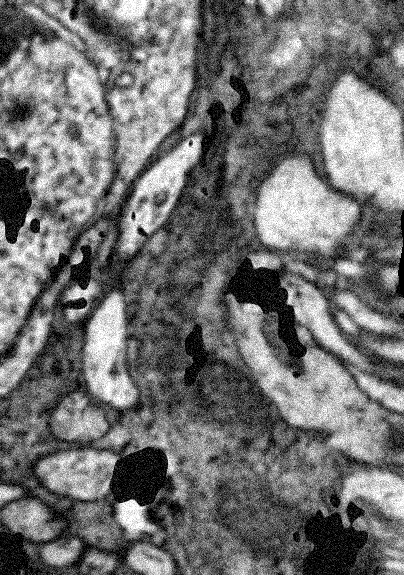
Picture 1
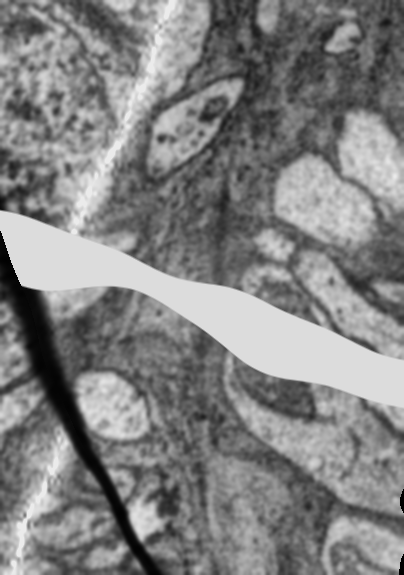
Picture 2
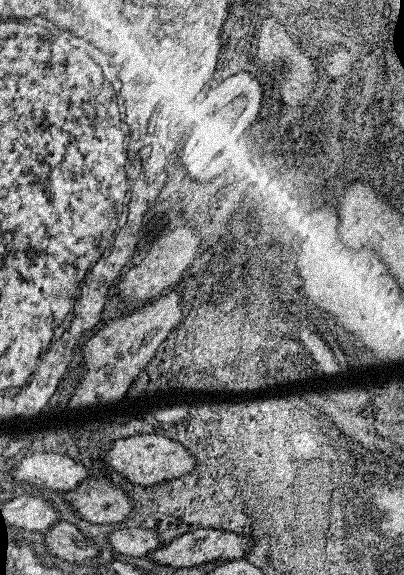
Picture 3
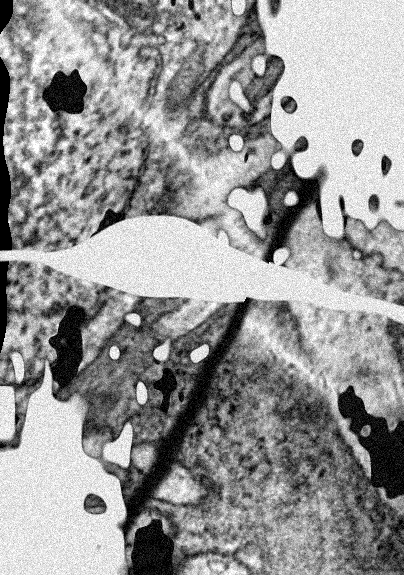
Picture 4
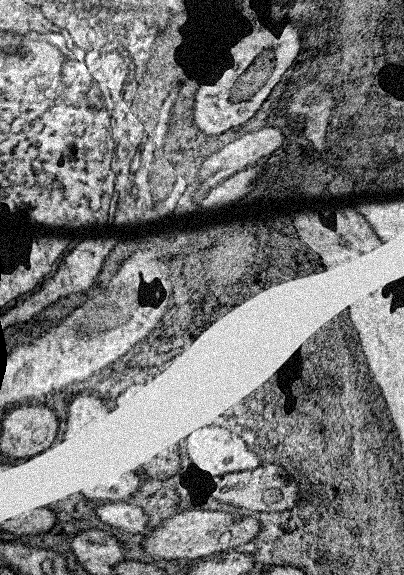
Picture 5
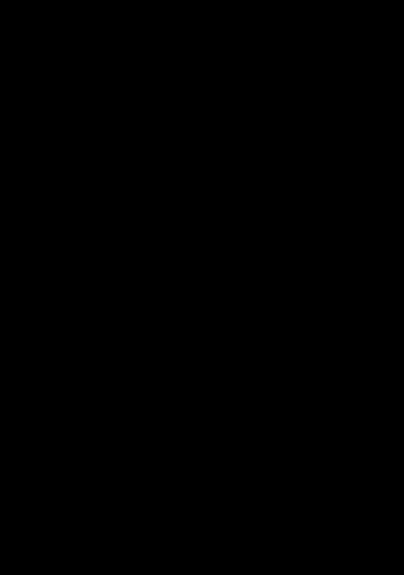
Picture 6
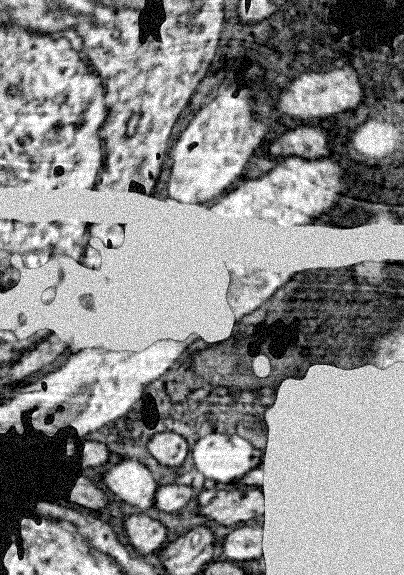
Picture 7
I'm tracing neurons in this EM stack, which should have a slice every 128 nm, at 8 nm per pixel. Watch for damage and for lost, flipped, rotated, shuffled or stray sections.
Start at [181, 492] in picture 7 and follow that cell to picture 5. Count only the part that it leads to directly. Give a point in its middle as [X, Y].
[127, 519]

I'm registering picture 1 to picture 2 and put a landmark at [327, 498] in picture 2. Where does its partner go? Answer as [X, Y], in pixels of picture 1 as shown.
[347, 465]

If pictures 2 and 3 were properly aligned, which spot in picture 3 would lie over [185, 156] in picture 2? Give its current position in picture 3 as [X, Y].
[198, 197]

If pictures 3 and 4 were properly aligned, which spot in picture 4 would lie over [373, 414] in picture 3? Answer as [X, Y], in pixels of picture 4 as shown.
[364, 464]

